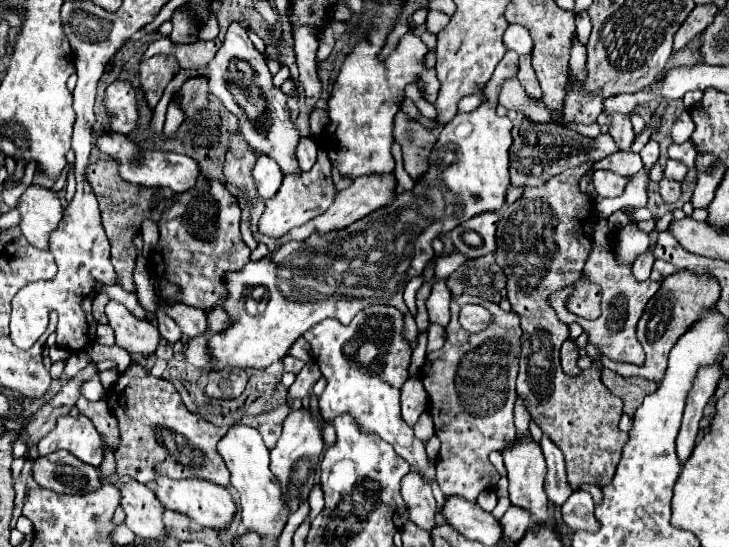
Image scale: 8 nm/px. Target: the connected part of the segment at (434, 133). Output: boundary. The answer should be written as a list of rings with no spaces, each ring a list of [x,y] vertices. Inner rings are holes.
[[[404,112],[396,114],[394,138],[402,146],[404,170],[416,182],[428,170],[430,152],[438,140],[440,128],[420,128],[418,122],[412,122]]]

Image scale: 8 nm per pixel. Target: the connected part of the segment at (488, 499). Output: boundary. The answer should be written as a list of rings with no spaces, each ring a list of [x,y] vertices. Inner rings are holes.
[[[486,490],[484,494],[480,494],[480,498],[478,498],[478,506],[482,508],[482,510],[486,510],[486,512],[492,512],[494,510],[494,506],[496,506],[496,502],[498,502],[498,498],[496,498],[496,492],[492,492],[492,490]]]

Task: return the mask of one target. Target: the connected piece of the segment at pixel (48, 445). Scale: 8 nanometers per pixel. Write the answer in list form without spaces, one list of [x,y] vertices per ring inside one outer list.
[[[78,414],[76,418],[60,416],[56,420],[54,430],[50,430],[46,436],[40,438],[38,456],[46,456],[56,450],[68,450],[78,460],[90,466],[100,466],[104,458],[100,434],[94,430],[92,422],[82,414]]]

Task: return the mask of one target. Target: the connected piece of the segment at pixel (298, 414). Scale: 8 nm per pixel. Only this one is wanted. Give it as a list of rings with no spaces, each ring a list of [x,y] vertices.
[[[308,408],[290,412],[286,420],[282,422],[282,436],[276,442],[274,450],[270,452],[270,470],[272,474],[280,480],[284,488],[284,500],[288,500],[290,510],[296,510],[298,504],[308,498],[312,486],[314,486],[314,474],[316,466],[320,462],[320,454],[324,450],[324,440],[322,440],[322,416],[314,418]]]

